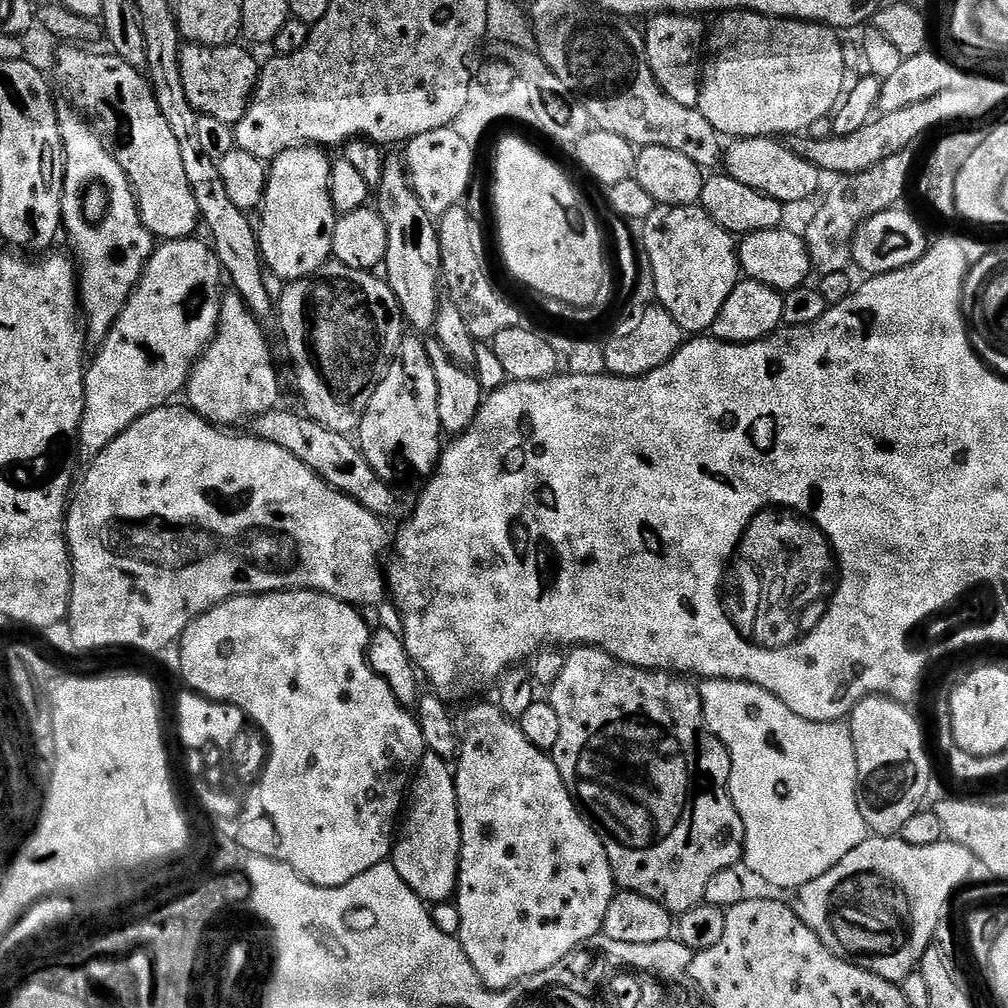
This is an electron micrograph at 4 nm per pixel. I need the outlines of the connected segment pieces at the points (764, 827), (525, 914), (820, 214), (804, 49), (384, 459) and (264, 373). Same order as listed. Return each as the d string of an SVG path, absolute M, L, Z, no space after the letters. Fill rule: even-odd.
M704 680L699 685L699 689L706 726L724 743L730 754L730 798L744 823L742 860L745 865L748 863L748 868L754 875L761 876L766 883L773 884L776 888L799 890L802 886L806 886L806 882L814 882L814 878L822 878L822 874L826 874L826 870L838 866L838 862L842 862L842 858L846 858L846 854L850 854L850 850L854 850L854 846L858 846L868 839L870 833L860 809L858 758L854 754L852 729L847 723L810 722L806 718L794 714L794 710L790 710L790 706L786 706L786 702L774 698L774 694L762 690L762 686L747 684L745 680Z
M495 703L492 704L476 704L473 708L468 708L464 712L464 717L459 717L458 731L460 734L460 755L454 761L454 775L456 777L456 797L458 798L458 818L460 819L460 873L458 874L458 882L456 883L456 895L454 903L461 915L461 928L458 935L460 945L466 950L466 958L470 958L470 966L474 966L474 970L478 974L480 983L484 987L489 988L491 992L505 992L512 984L518 983L520 980L530 978L534 974L542 974L546 970L550 970L550 966L558 966L558 962L562 962L562 958L566 958L566 954L576 951L577 948L588 943L589 940L595 940L597 936L604 931L604 919L606 918L606 910L610 910L610 902L617 894L616 879L612 873L610 866L610 858L606 858L606 846L602 846L602 838L598 838L598 834L594 834L594 830L586 822L586 818L580 812L580 807L574 802L574 798L568 793L566 782L562 782L562 774L558 774L558 766L552 761L551 755L542 750L538 750L538 746L534 746L534 742L530 742L530 738L526 738L526 734L522 734L519 723L515 719L504 715L504 711Z
M911 151L894 154L894 158L886 158L878 166L856 176L846 176L839 181L840 185L820 204L820 209L812 216L812 221L802 228L804 241L808 244L812 267L821 277L847 272L853 267L852 243L856 232L874 214L884 212L888 208L897 207L904 196L904 187L908 184L908 171L912 168Z
M733 10L725 12L719 17L716 29L711 29L710 39L706 44L706 63L702 68L702 83L700 85L699 109L702 118L714 126L714 130L724 138L739 138L745 140L751 136L766 136L769 138L787 138L797 134L807 133L808 128L817 122L818 118L826 118L835 113L842 97L846 92L844 79L848 76L848 64L844 61L844 44L840 41L841 33L837 29L826 25L818 24L803 18L785 18L774 16L767 11L753 12L751 10Z
M408 334L400 341L396 359L390 370L386 370L386 378L382 378L378 390L374 390L370 406L366 406L359 436L358 447L366 462L384 480L416 480L435 472L442 451L438 382L434 382L434 366L430 366L427 343L419 335Z
M235 294L225 295L220 302L220 325L216 327L216 337L200 353L200 359L192 365L186 385L187 407L197 412L203 420L217 426L232 426L251 421L263 412L277 407L280 400L280 376L276 373L276 364L272 361L272 348L268 345L265 325L244 304L244 299Z

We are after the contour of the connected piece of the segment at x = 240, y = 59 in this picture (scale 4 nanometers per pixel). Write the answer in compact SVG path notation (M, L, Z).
M190 43L181 47L182 84L186 89L186 98L190 98L190 106L194 106L197 114L218 118L219 121L233 126L246 114L248 103L256 93L262 64L240 47L207 48Z

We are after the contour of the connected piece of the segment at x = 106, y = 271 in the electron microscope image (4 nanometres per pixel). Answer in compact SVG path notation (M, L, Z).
M60 106L56 110L64 147L62 228L66 236L68 232L68 240L72 243L71 255L78 269L78 303L82 309L83 323L86 325L86 336L91 343L93 340L93 345L99 346L110 334L114 322L122 314L132 291L142 278L144 268L154 251L154 237L142 222L132 183L128 181L122 166L118 166L115 151L100 141L101 133L75 107L67 107Z

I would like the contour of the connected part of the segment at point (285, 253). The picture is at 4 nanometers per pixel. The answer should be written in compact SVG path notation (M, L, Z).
M304 144L301 148L291 148L278 154L270 161L268 168L268 185L264 191L264 221L259 221L260 252L264 255L267 271L280 279L280 282L291 282L312 276L323 264L333 259L332 243L334 226L338 213L332 201L330 191L330 174L333 157L319 146Z

